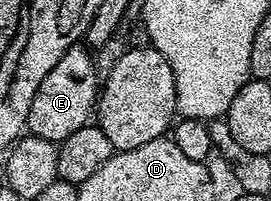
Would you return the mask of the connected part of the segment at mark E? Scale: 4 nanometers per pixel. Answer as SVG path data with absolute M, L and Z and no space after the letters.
M79 43L71 45L69 51L57 59L57 67L41 79L41 87L37 87L33 103L29 103L26 128L30 136L56 143L69 139L73 131L81 131L81 127L92 120L100 92L101 78L95 69L92 50Z

